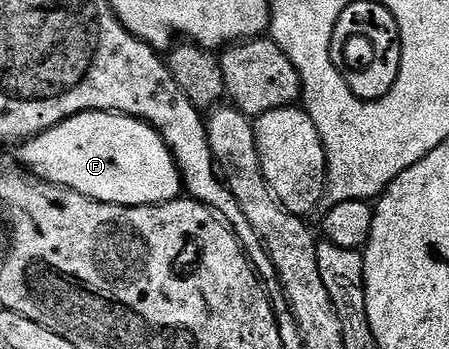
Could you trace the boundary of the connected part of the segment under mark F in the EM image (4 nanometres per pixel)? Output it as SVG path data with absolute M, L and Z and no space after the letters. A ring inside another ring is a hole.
M81 112L62 124L32 136L20 145L24 167L36 179L75 190L101 204L122 204L128 208L148 204L166 204L182 195L183 185L177 164L163 138L150 124L133 116L119 116L116 112Z

